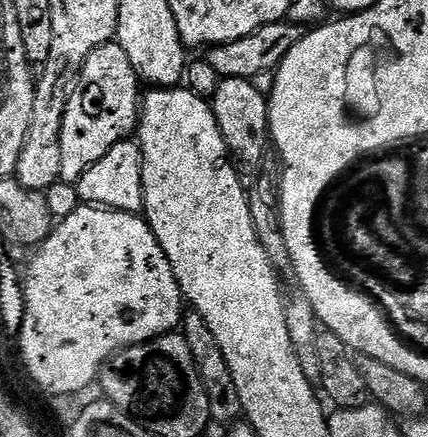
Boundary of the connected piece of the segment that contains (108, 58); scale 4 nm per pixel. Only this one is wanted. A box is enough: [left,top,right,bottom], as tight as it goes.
[60,43,140,185]

